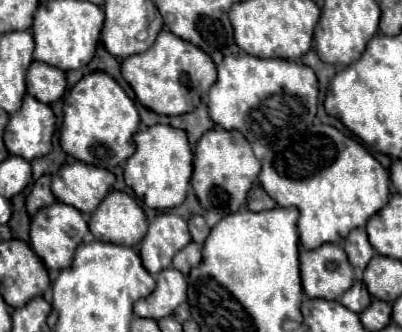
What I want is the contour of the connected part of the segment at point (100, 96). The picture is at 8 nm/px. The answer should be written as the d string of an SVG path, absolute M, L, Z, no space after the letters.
M105 72L83 76L65 96L61 148L81 162L115 168L135 152L133 134L139 128L139 112L125 90Z

